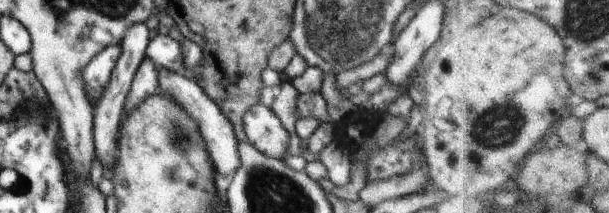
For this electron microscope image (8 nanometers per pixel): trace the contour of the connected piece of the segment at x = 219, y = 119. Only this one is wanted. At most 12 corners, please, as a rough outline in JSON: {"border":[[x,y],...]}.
{"border":[[159,71],[160,91],[198,121],[216,172],[241,165],[232,123],[196,80]]}

